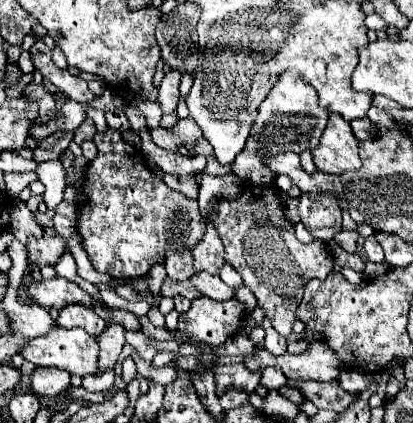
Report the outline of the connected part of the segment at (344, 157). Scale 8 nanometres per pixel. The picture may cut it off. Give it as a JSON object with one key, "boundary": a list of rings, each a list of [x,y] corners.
{"boundary":[[[339,113],[329,115],[321,141],[311,153],[317,169],[325,173],[345,173],[361,167],[357,139],[351,133],[349,123]]]}

